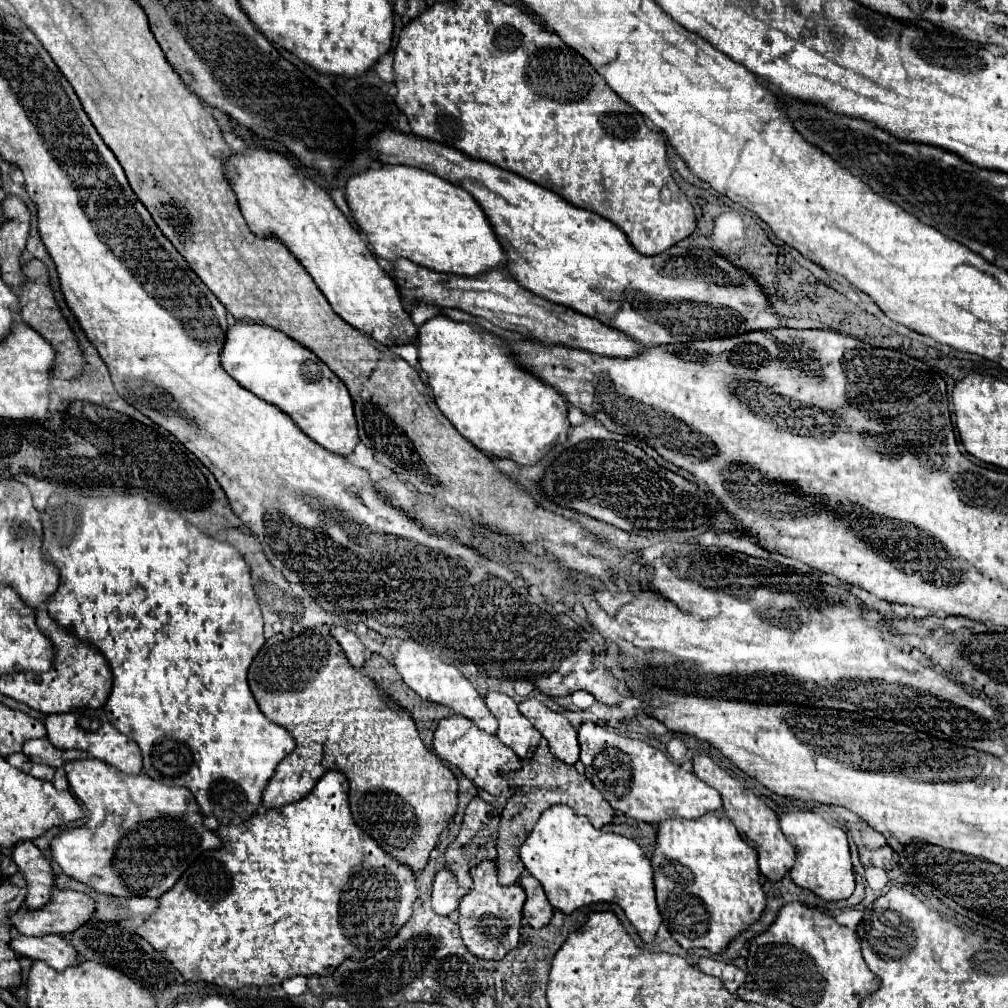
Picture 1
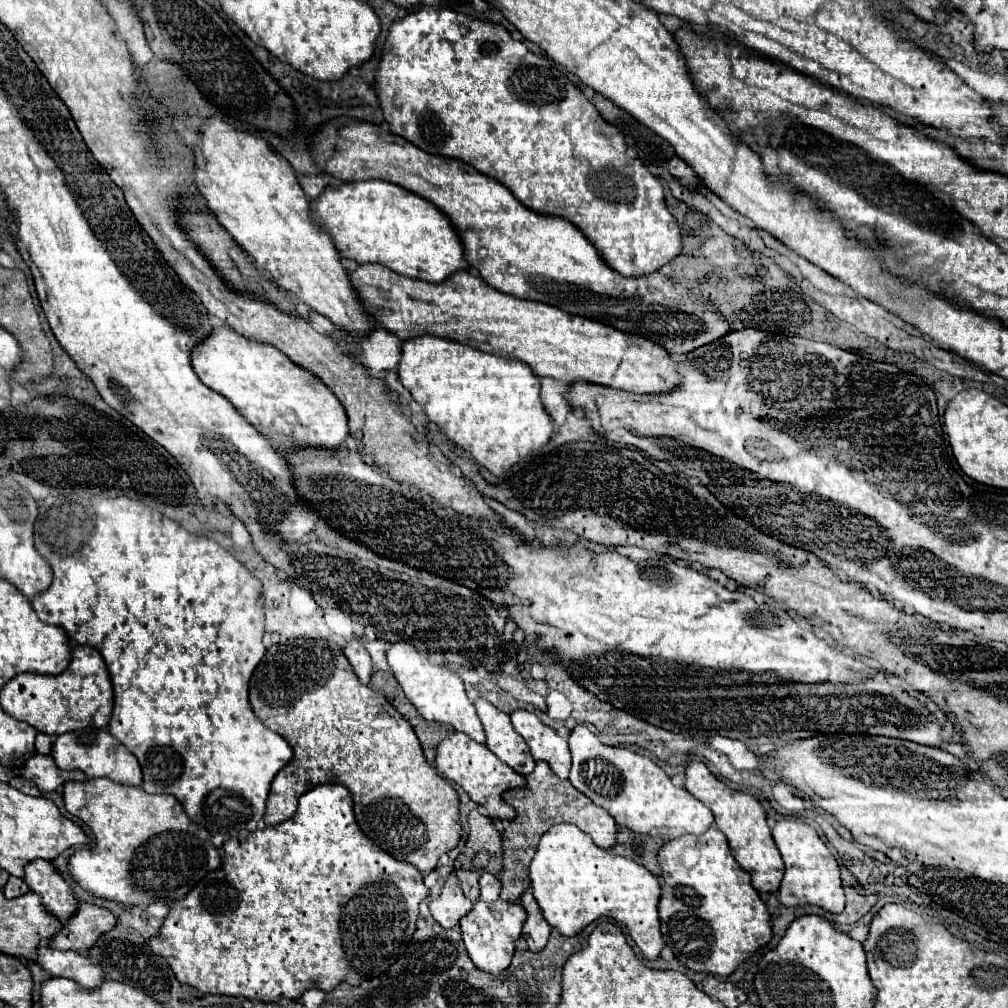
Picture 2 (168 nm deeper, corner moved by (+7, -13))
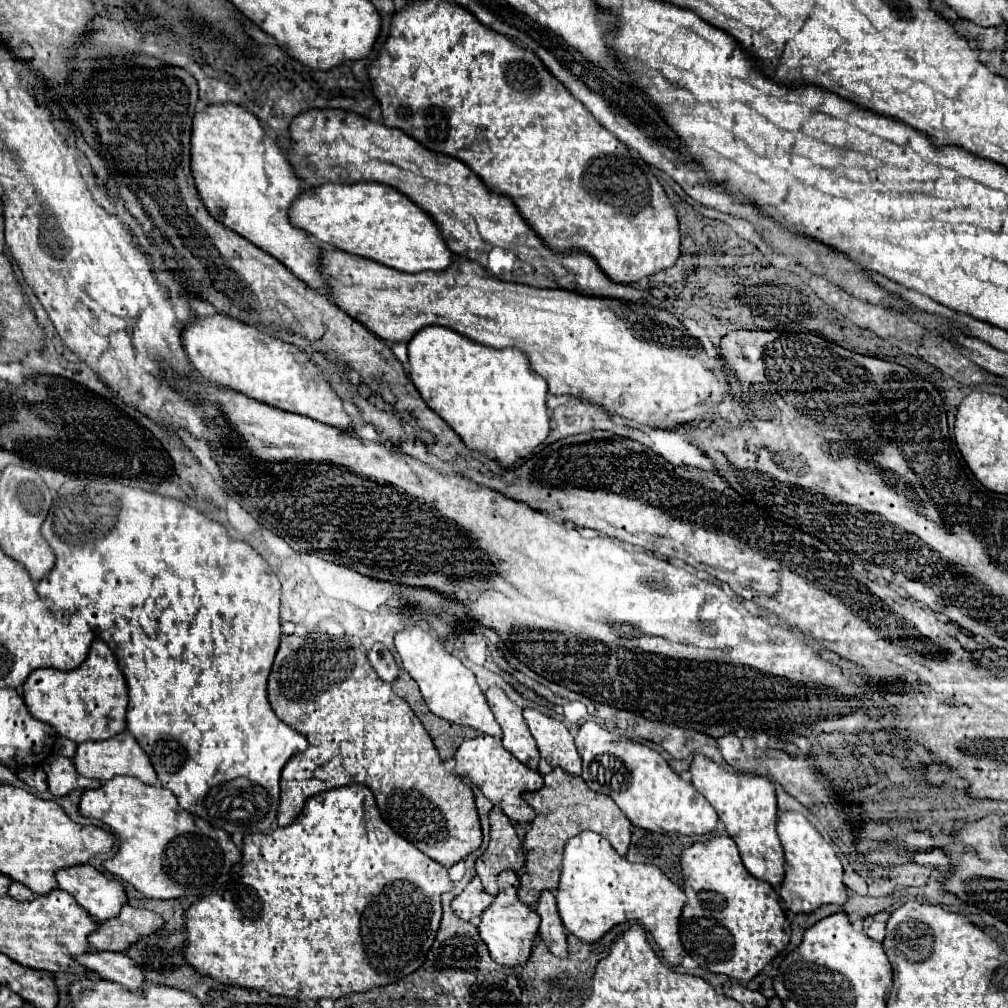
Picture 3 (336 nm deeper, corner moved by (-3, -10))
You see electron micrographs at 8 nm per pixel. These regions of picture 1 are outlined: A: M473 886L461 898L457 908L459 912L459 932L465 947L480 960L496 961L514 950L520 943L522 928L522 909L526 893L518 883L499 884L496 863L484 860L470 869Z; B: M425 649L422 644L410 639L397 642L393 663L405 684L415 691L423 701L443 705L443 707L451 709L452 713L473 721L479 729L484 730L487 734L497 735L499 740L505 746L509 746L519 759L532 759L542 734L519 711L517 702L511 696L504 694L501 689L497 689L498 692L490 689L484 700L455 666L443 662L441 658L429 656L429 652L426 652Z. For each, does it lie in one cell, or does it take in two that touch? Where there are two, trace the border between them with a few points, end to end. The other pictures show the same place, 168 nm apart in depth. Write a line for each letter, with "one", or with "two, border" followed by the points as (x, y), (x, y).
A: one
B: two, border (485, 700), (486, 707), (497, 721), (496, 734)

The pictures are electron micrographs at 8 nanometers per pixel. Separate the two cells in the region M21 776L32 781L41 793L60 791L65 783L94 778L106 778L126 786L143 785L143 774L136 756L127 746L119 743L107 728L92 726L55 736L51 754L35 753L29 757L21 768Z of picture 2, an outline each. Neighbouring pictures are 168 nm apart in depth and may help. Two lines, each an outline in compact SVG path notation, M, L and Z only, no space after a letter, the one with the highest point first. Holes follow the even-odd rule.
M89 726L86 729L55 736L51 757L62 771L80 771L85 773L87 779L106 778L126 786L143 785L143 774L136 756L127 746L119 743L107 728Z
M39 753L28 758L28 762L21 768L21 776L32 781L41 793L60 791L65 783L87 780L85 773L76 770L62 771L56 766L51 754Z

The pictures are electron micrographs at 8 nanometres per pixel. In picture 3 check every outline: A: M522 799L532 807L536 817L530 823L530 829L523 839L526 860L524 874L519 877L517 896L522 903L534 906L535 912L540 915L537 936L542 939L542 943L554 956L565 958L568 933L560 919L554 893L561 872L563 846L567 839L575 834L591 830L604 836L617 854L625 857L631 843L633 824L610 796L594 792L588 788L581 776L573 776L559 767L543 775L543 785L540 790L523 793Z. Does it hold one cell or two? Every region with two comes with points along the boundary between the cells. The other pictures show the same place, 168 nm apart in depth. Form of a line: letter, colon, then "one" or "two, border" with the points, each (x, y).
A: two, border (553, 892), (550, 889), (544, 889), (539, 894), (539, 898), (534, 906)

